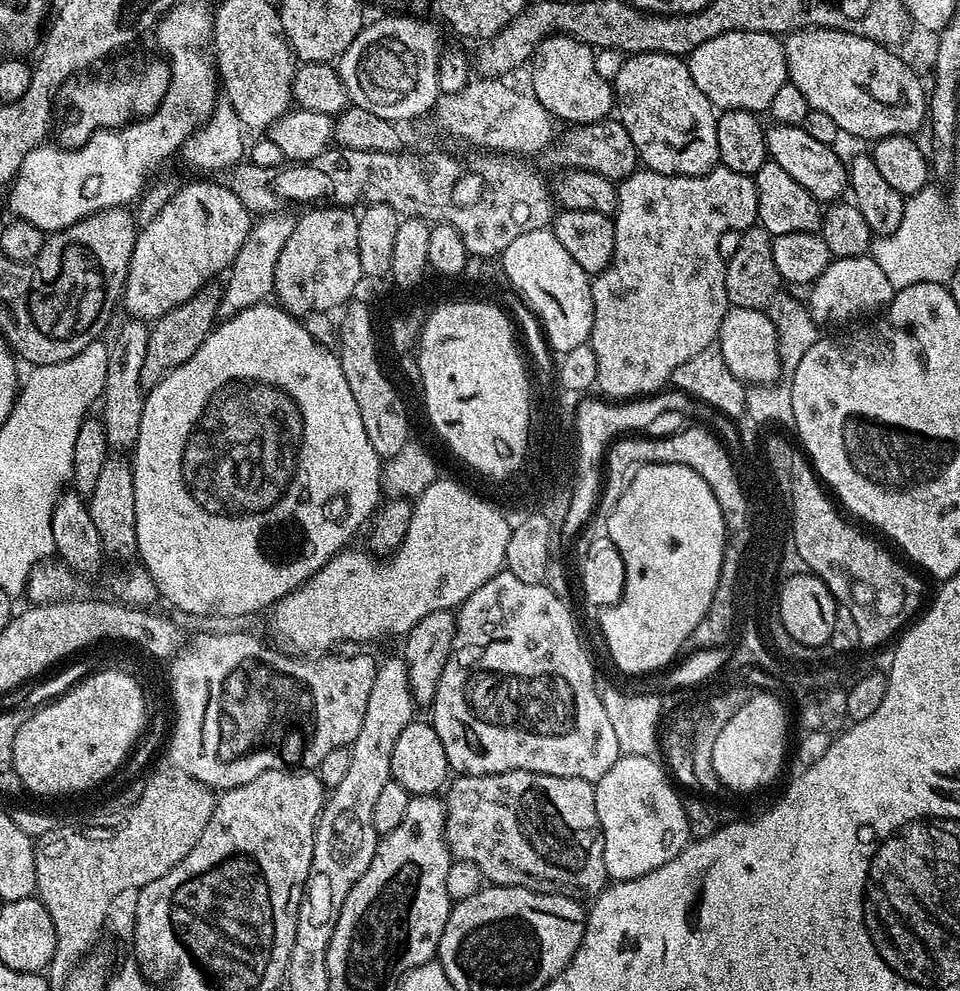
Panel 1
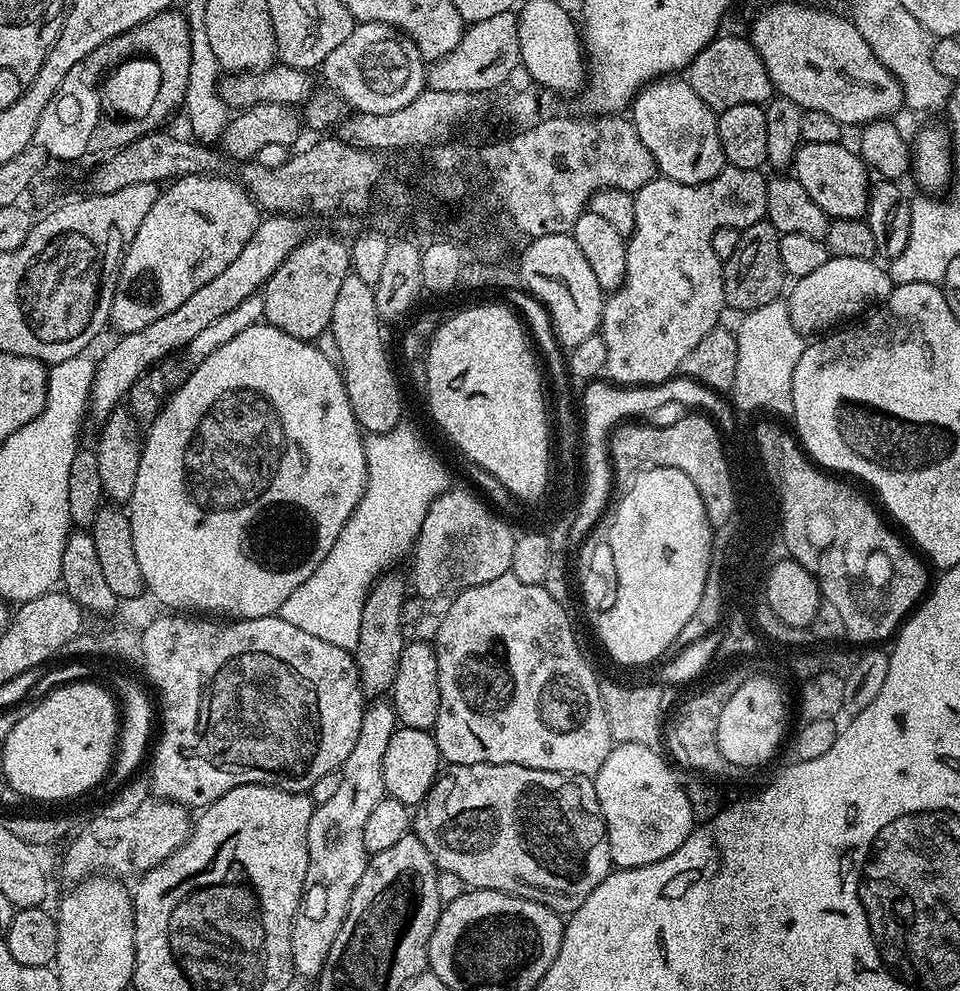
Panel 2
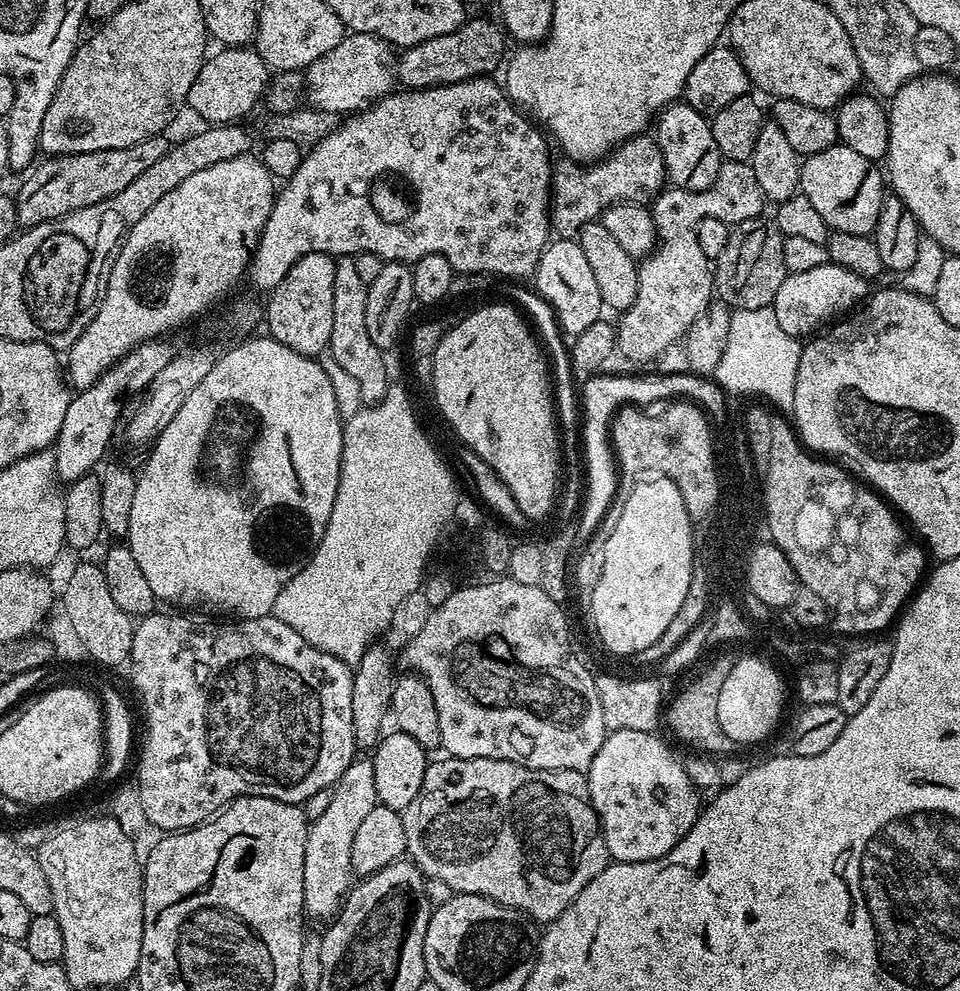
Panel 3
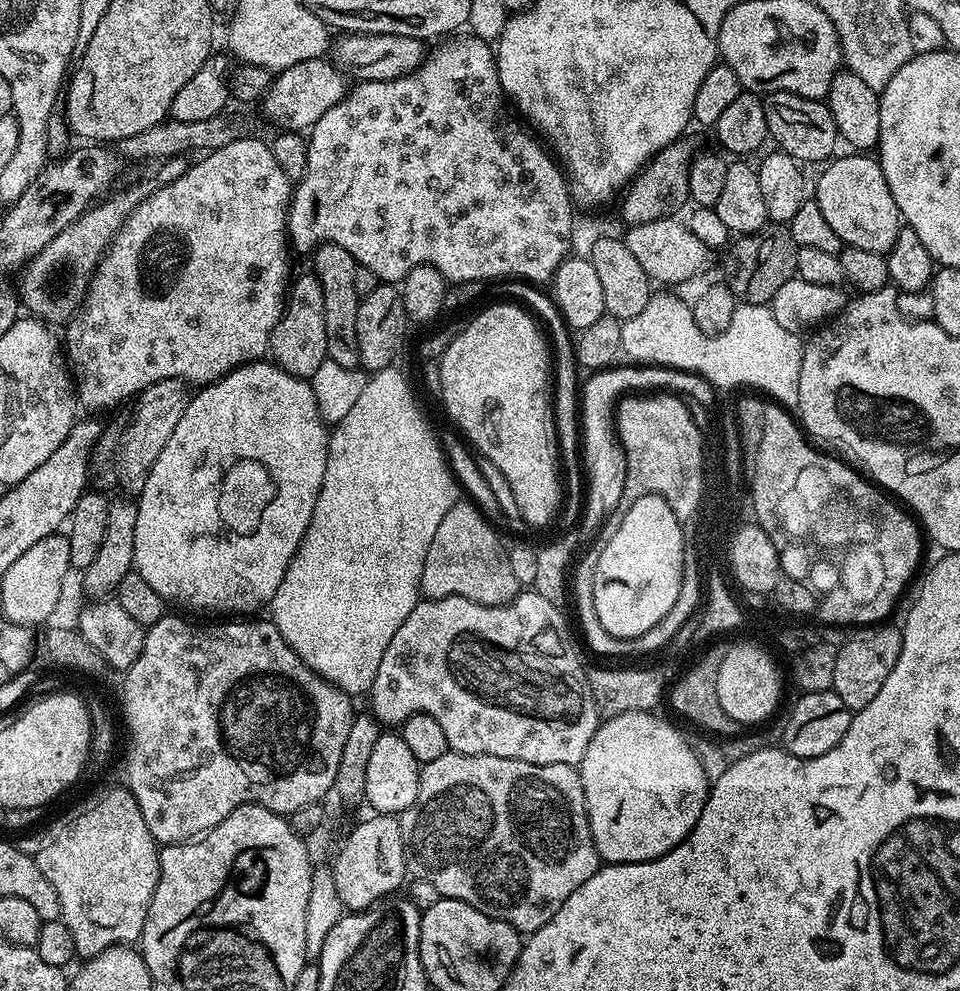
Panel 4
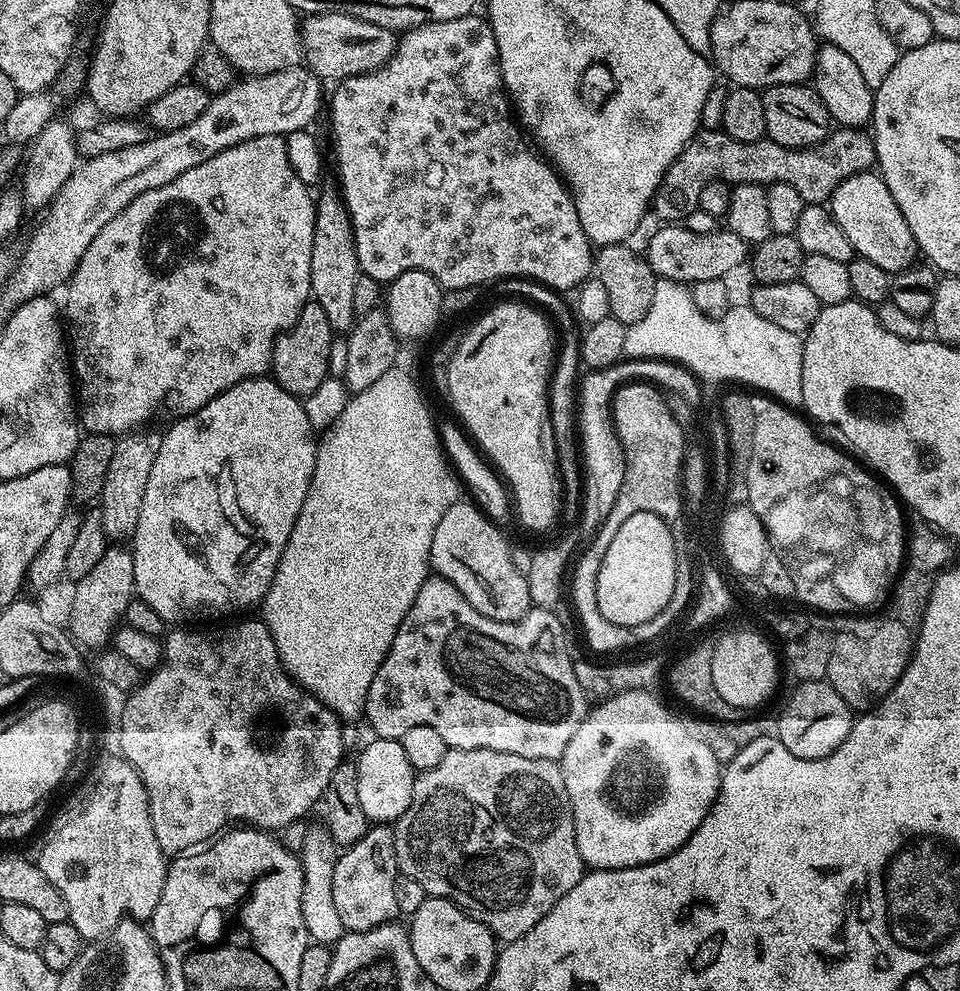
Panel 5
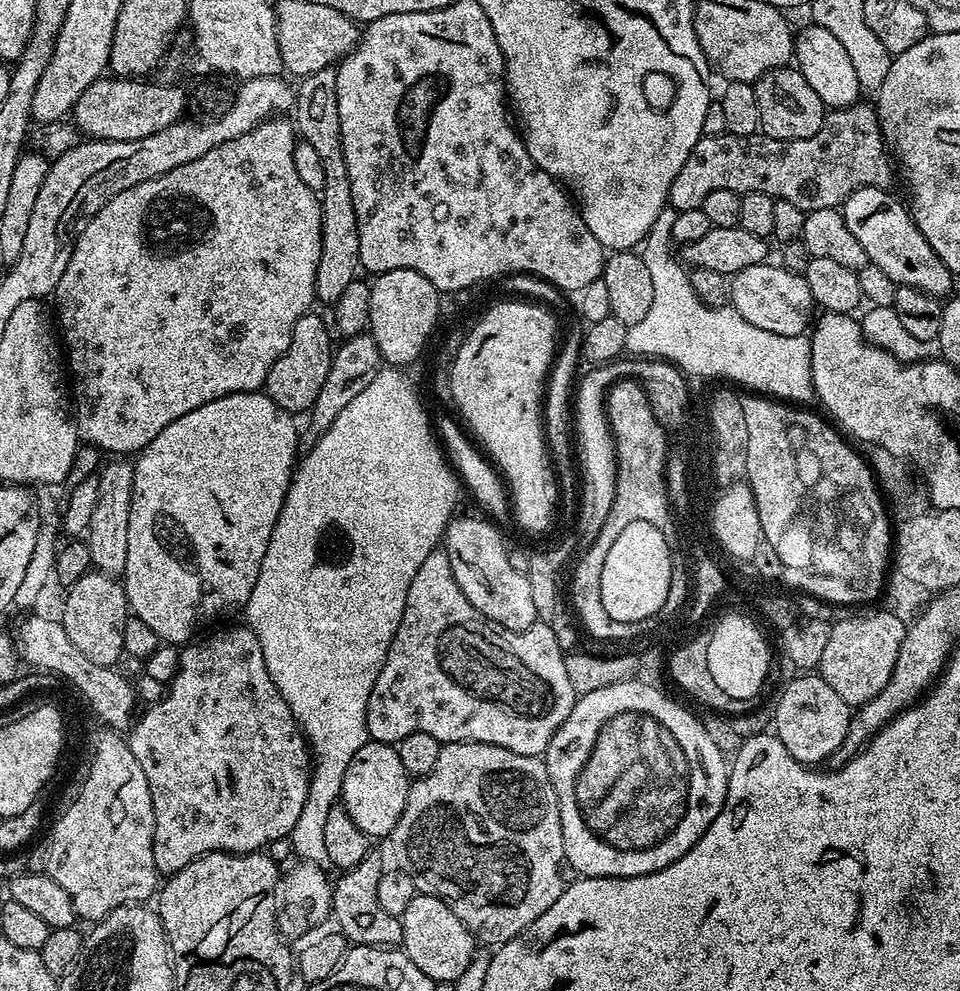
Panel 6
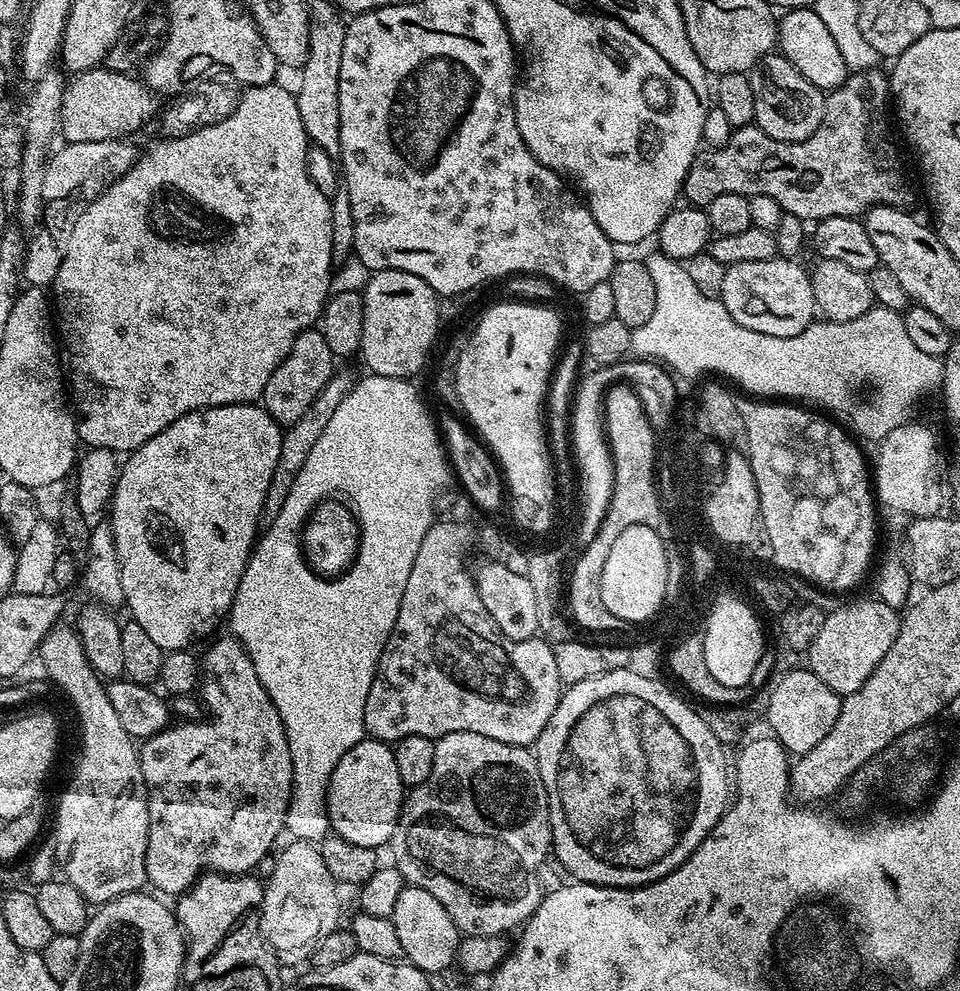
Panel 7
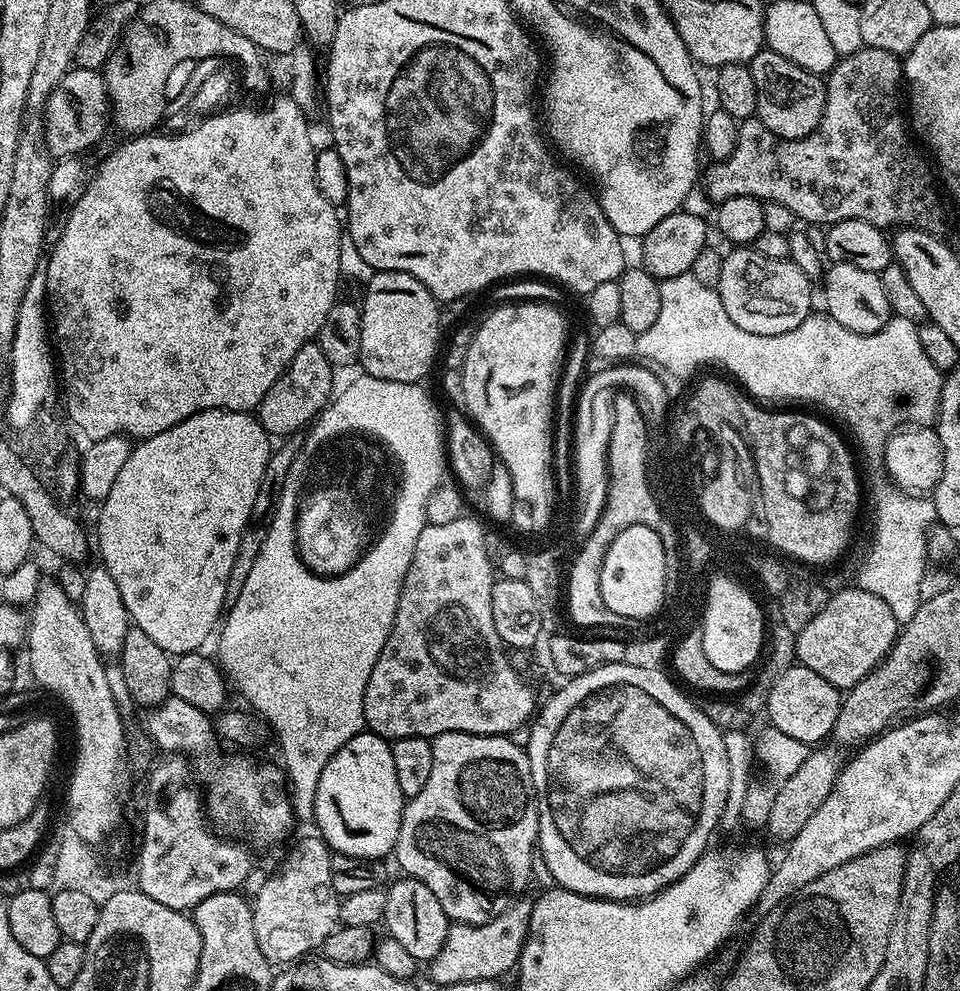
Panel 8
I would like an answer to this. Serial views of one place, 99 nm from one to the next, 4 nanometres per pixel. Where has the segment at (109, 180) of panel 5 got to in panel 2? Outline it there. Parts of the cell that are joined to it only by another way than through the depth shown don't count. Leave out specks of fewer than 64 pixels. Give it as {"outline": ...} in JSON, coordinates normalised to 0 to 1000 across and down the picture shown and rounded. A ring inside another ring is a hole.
{"outline":[[[394,22],[372,23],[365,38],[340,54],[336,84],[351,93],[364,110],[381,115],[405,115],[418,111],[444,89],[444,62],[422,32]]]}

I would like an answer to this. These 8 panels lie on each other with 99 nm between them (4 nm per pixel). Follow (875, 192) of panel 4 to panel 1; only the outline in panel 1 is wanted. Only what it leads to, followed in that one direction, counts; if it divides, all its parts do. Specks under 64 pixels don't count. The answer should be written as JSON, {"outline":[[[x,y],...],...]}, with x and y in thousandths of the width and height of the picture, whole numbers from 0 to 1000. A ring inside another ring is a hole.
{"outline":[[[808,125],[797,132],[798,147],[803,164],[815,168],[835,192],[840,192],[850,202],[855,204],[871,204],[876,201],[875,198],[884,193],[885,183],[883,181],[883,165],[875,162],[872,151],[866,145],[851,143],[850,140],[844,139],[840,131],[834,127],[828,129],[822,125]]]}

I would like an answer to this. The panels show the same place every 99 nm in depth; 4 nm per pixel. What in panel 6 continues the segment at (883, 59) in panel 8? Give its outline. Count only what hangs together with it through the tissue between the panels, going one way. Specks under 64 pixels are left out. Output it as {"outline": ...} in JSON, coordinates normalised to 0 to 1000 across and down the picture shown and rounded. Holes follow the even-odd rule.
{"outline":[[[893,103],[883,109],[869,109],[859,116],[852,135],[834,141],[807,141],[805,137],[789,135],[785,137],[730,137],[723,147],[719,159],[706,172],[706,180],[696,193],[696,206],[705,214],[733,209],[735,196],[743,192],[765,192],[772,196],[789,194],[808,202],[823,204],[831,208],[839,216],[848,212],[875,210],[895,190],[924,191],[929,182],[931,161],[923,148],[923,142],[917,131],[917,119],[907,104]]]}

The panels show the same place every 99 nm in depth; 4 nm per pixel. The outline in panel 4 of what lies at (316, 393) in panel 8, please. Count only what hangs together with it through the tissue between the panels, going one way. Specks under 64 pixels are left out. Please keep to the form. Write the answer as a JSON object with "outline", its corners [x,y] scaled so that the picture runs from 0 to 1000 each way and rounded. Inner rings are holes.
{"outline":[[[328,276],[313,279],[300,289],[296,316],[290,321],[279,342],[278,358],[303,379],[324,381],[331,369],[342,362],[340,353],[340,313],[335,313],[335,289]]]}

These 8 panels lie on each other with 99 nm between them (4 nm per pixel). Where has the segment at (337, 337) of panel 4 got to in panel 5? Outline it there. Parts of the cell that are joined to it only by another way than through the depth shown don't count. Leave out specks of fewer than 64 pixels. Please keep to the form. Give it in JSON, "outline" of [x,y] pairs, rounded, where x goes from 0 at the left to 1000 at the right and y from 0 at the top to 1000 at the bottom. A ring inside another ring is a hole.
{"outline":[[[342,196],[328,203],[329,223],[327,224],[327,248],[323,252],[324,302],[340,313],[347,336],[361,337],[373,322],[369,313],[369,285],[377,277],[373,256],[371,255],[371,237],[367,233],[367,222],[363,219],[363,210],[349,196]]]}

